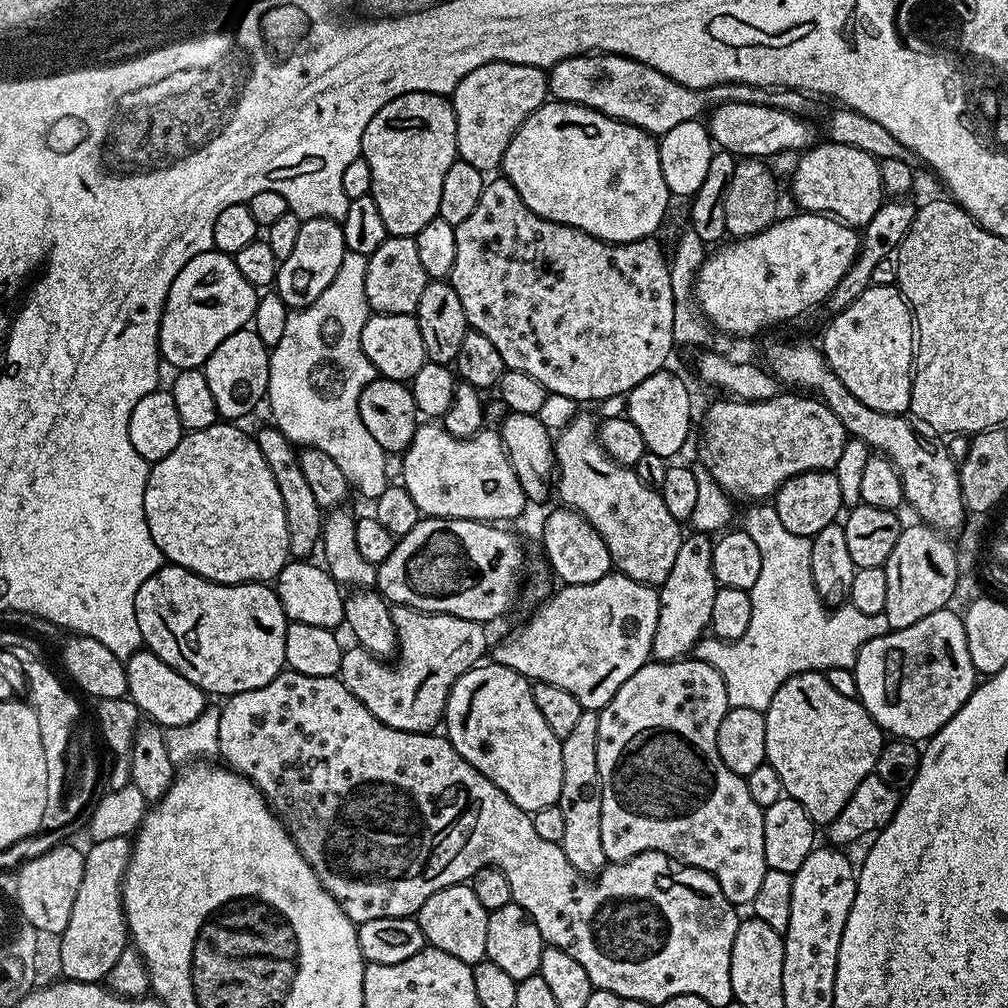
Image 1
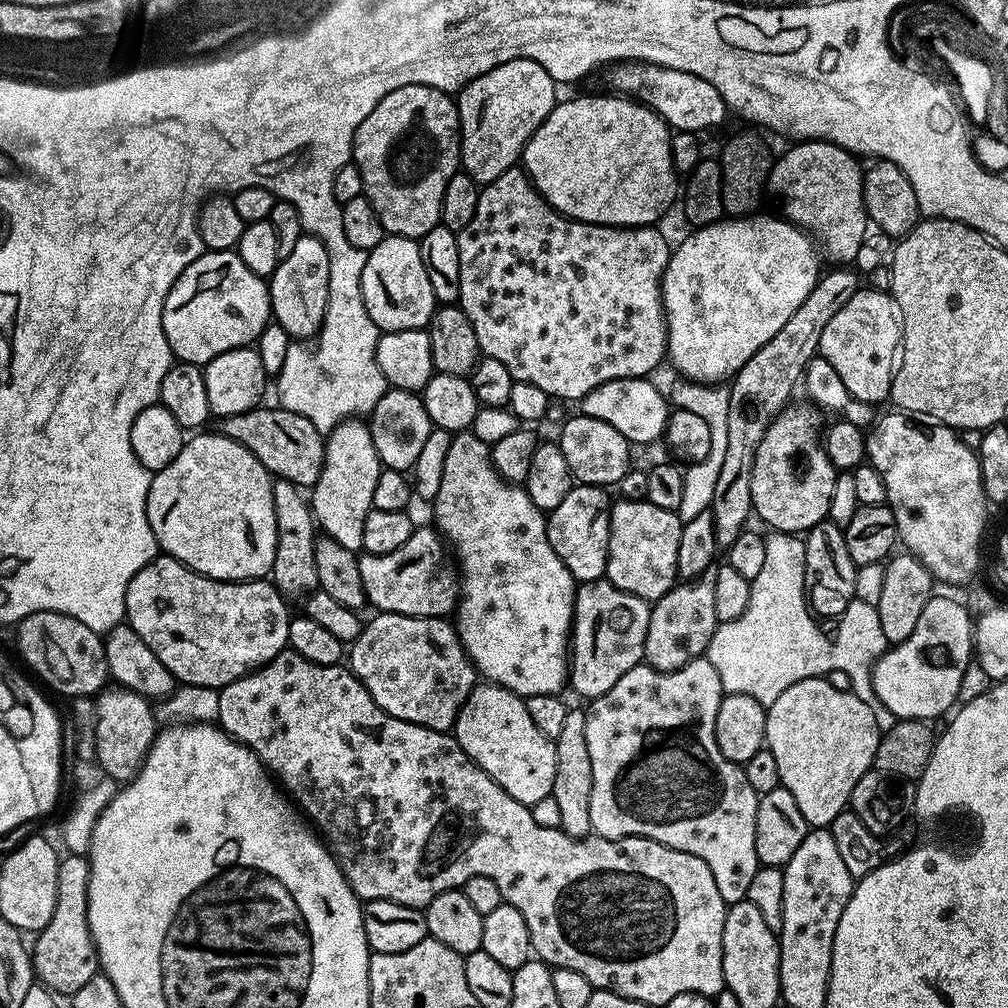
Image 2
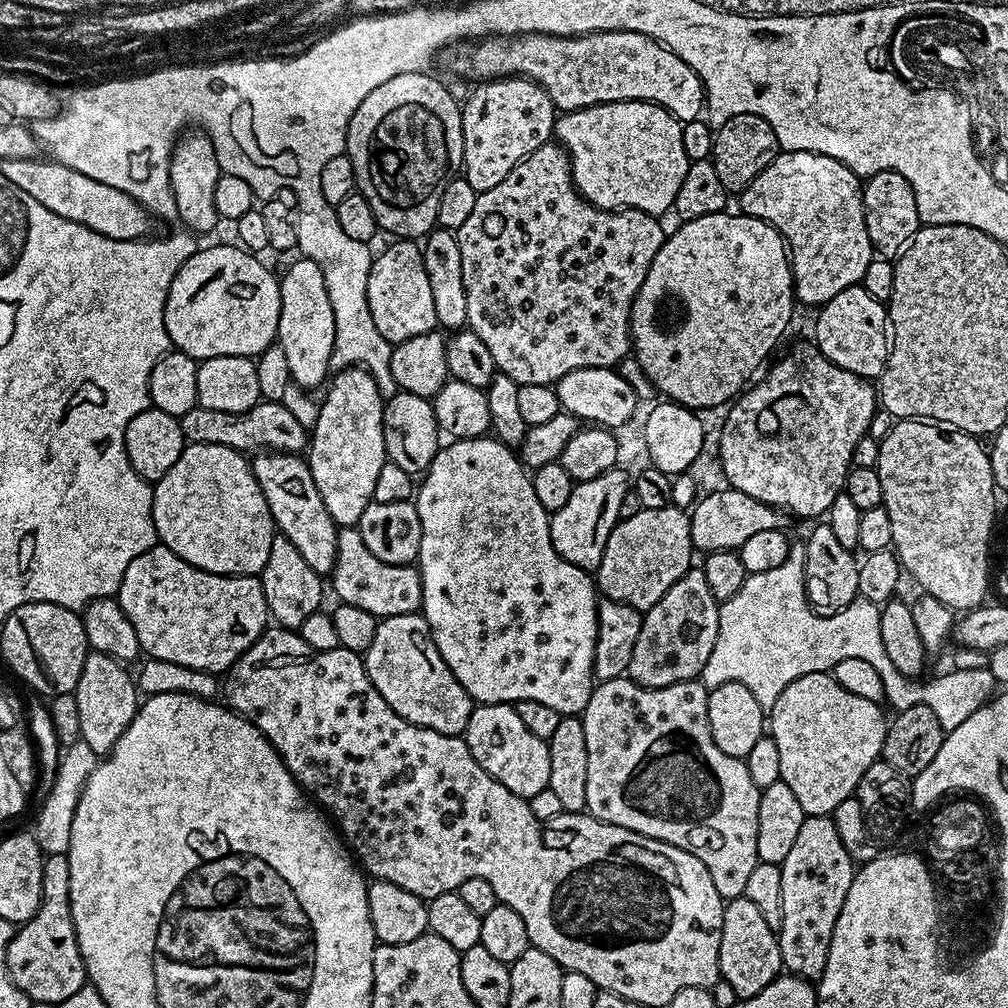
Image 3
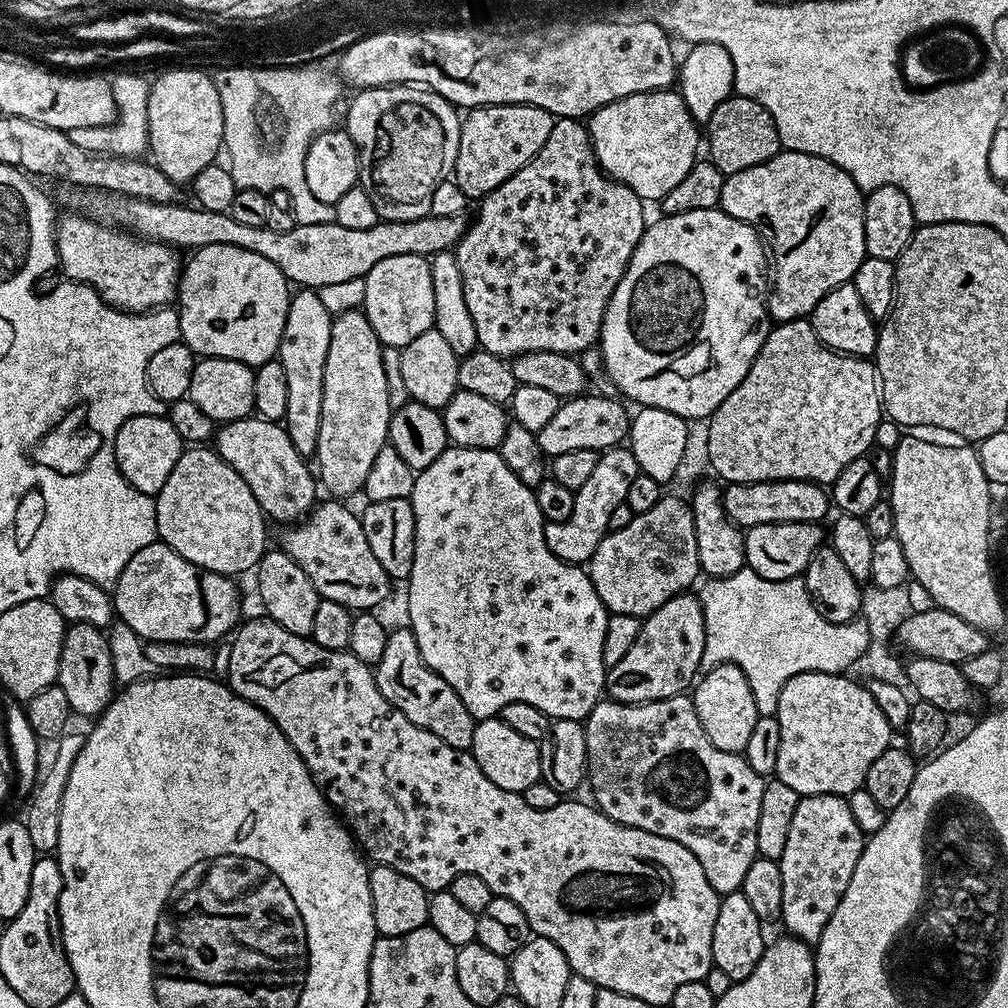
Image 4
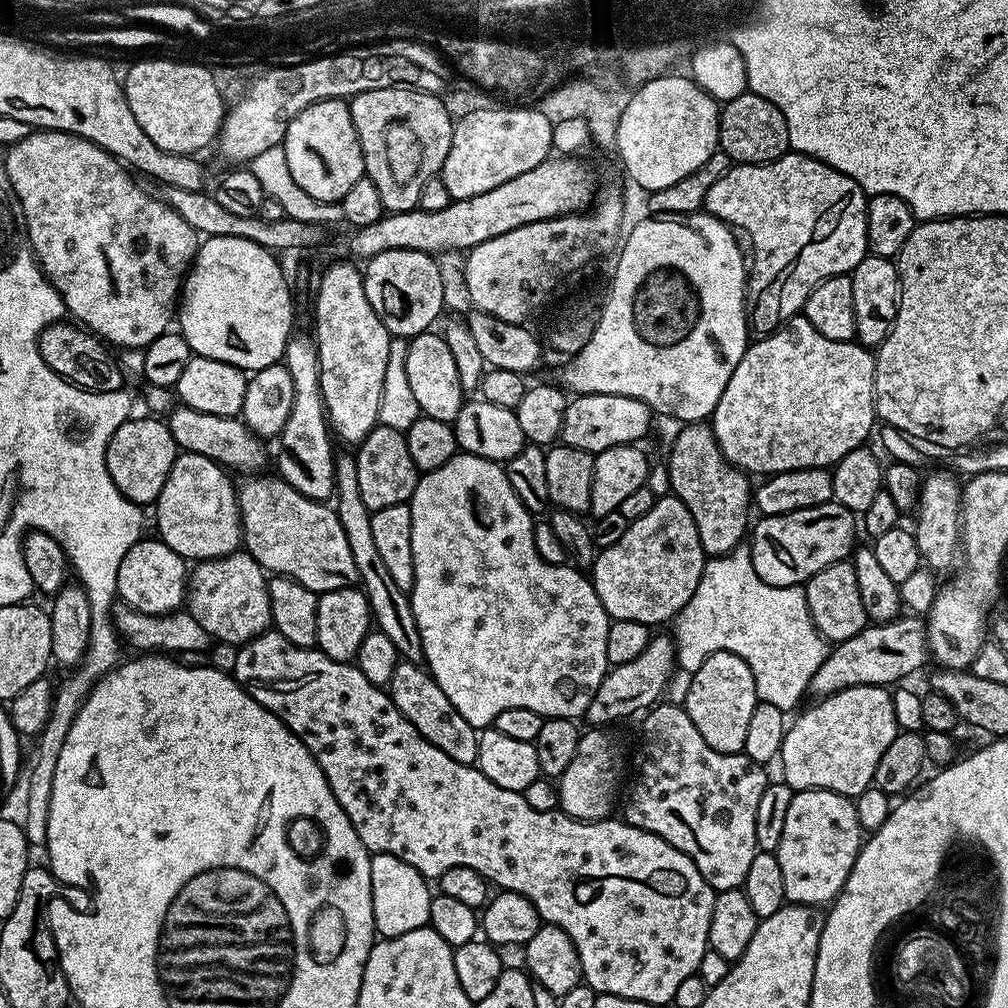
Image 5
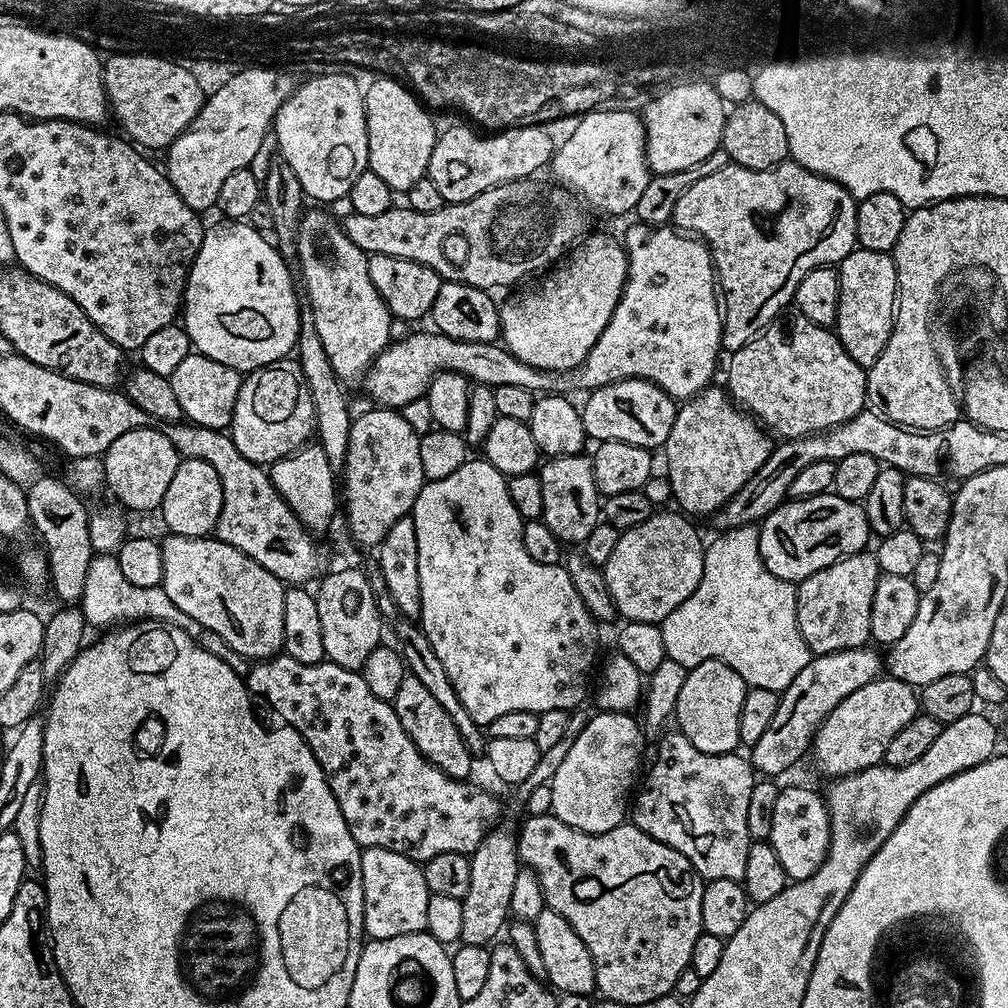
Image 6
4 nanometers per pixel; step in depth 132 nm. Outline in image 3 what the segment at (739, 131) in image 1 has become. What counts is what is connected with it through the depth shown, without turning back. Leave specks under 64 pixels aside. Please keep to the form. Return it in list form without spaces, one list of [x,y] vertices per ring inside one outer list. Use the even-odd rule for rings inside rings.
[[[614,30],[591,32],[585,36],[485,36],[475,42],[461,43],[453,52],[456,53],[452,56],[452,68],[458,75],[471,82],[524,76],[541,84],[561,113],[595,104],[645,100],[662,106],[676,120],[696,122],[706,108],[704,83],[699,74],[653,36],[637,32]]]

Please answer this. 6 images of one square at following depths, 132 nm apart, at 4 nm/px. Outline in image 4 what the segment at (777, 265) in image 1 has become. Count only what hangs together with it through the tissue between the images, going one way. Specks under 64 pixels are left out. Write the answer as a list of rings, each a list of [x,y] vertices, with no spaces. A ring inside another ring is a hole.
[[[707,208],[706,210],[686,210],[686,214],[674,214],[673,216],[661,215],[660,220],[656,220],[645,227],[642,238],[638,242],[638,246],[634,250],[634,254],[630,258],[630,262],[626,266],[626,274],[622,274],[622,282],[618,282],[618,286],[614,290],[614,294],[610,298],[608,303],[608,309],[604,315],[604,321],[600,327],[600,338],[598,341],[598,349],[600,348],[600,356],[604,359],[604,368],[608,371],[610,379],[616,383],[616,388],[621,392],[621,397],[629,396],[633,400],[634,405],[643,407],[658,407],[660,410],[668,410],[672,414],[680,415],[684,420],[690,421],[692,419],[702,419],[704,417],[711,417],[714,410],[718,410],[718,406],[722,406],[722,402],[726,402],[726,398],[730,398],[730,394],[738,386],[738,382],[742,382],[742,378],[746,378],[746,374],[750,370],[750,366],[754,362],[754,358],[758,354],[758,350],[762,346],[762,342],[768,336],[770,331],[770,317],[768,315],[768,305],[766,303],[766,293],[770,288],[770,280],[766,275],[764,277],[764,271],[769,271],[770,260],[766,255],[766,244],[762,239],[761,233],[757,231],[753,225],[742,222],[738,218],[730,218],[730,214],[726,214],[721,208]]]

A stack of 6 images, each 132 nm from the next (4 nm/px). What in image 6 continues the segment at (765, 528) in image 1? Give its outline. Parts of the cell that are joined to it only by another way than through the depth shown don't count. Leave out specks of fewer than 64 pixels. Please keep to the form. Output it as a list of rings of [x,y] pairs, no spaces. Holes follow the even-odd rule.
[[[756,524],[729,528],[719,535],[704,549],[698,590],[659,624],[666,654],[686,669],[707,660],[721,660],[744,679],[748,688],[785,692],[810,659],[798,630],[796,584],[766,570]]]

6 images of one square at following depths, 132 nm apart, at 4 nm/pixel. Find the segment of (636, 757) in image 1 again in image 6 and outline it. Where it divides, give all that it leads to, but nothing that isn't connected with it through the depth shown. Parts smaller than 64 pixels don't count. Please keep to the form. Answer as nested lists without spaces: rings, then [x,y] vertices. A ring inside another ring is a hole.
[[[672,730],[660,740],[656,752],[656,761],[652,764],[652,769],[648,772],[648,777],[643,777],[644,789],[637,791],[634,796],[634,804],[636,800],[636,809],[631,809],[630,816],[636,827],[642,829],[643,832],[648,832],[658,842],[662,842],[666,846],[670,846],[674,850],[678,850],[678,854],[682,854],[696,868],[696,873],[699,874],[705,881],[709,880],[738,880],[743,881],[746,874],[746,854],[748,853],[749,838],[746,830],[746,810],[750,806],[750,790],[754,790],[758,776],[754,771],[751,763],[747,759],[744,760],[740,754],[729,754],[726,756],[715,756],[714,754],[706,754],[702,750],[698,750],[698,746],[694,746],[690,742],[690,738],[686,738],[679,730]]]

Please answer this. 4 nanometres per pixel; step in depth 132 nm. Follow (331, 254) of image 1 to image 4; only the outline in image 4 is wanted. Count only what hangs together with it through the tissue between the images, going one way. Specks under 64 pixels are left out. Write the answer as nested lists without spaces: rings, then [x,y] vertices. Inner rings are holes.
[[[300,290],[297,293],[288,302],[286,326],[282,330],[278,353],[279,362],[286,370],[286,414],[283,423],[298,454],[312,458],[316,455],[318,430],[322,426],[322,386],[334,316],[322,304],[319,291]]]

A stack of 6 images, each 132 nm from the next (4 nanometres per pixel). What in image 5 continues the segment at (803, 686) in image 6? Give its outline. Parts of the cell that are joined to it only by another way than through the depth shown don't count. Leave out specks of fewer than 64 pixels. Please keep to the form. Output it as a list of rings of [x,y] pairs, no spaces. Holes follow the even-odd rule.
[[[904,614],[895,620],[887,620],[885,624],[872,622],[854,634],[854,638],[846,638],[829,651],[822,666],[818,666],[814,678],[810,678],[808,692],[814,694],[813,697],[823,698],[854,686],[896,686],[907,681],[904,679],[911,672],[918,671],[929,656],[928,629],[919,615]]]

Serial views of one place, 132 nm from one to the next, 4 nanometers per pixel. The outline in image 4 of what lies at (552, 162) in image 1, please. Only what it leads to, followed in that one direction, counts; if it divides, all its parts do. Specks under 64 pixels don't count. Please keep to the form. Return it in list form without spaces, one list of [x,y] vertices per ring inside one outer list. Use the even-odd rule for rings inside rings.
[[[676,90],[630,94],[626,98],[610,102],[592,113],[586,127],[592,136],[592,148],[596,151],[600,167],[613,180],[620,180],[630,186],[630,190],[634,190],[634,194],[638,194],[645,202],[659,202],[666,194],[670,194],[670,190],[674,190],[674,186],[678,186],[678,182],[682,182],[682,178],[690,174],[692,165],[698,159],[696,151],[699,148],[701,151],[702,148],[701,129]]]

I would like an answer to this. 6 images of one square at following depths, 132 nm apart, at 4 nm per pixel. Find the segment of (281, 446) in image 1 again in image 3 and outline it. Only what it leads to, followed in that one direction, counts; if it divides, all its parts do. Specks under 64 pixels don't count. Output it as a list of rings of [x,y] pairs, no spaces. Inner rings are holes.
[[[276,534],[273,545],[270,546],[270,556],[266,560],[265,568],[259,572],[260,585],[266,594],[268,615],[281,628],[299,630],[302,622],[310,618],[310,614],[321,611],[320,599],[324,596],[322,577],[317,572],[306,566],[306,558],[298,554],[294,542],[285,536]]]

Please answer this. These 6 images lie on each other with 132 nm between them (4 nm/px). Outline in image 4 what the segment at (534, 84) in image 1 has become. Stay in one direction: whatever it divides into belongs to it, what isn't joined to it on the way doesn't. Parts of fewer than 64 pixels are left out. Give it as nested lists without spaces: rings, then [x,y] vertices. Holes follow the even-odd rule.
[[[491,104],[473,108],[461,119],[460,141],[454,179],[462,186],[462,194],[470,198],[483,198],[490,195],[506,178],[510,178],[550,138],[554,123],[553,116],[538,106],[529,104]]]

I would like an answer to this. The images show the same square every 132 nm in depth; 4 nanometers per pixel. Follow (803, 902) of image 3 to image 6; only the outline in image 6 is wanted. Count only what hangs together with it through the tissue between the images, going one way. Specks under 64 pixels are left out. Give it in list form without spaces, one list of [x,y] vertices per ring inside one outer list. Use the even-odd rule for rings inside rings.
[[[781,787],[774,806],[774,819],[770,826],[767,843],[771,844],[774,854],[782,862],[789,881],[805,880],[822,866],[830,846],[830,818],[825,797],[812,788]]]

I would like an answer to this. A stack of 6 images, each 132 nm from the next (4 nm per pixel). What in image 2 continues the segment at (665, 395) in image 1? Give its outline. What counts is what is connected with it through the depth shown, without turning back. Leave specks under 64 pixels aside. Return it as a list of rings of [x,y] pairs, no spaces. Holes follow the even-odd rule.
[[[635,376],[611,380],[586,394],[582,401],[583,415],[610,422],[618,434],[622,434],[628,443],[637,446],[657,443],[665,435],[670,415],[670,404],[665,393],[651,384],[651,379]]]

